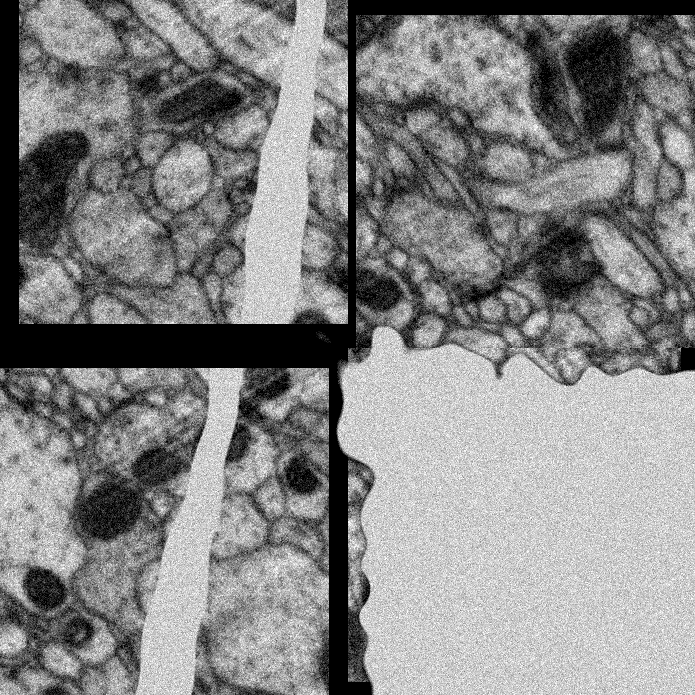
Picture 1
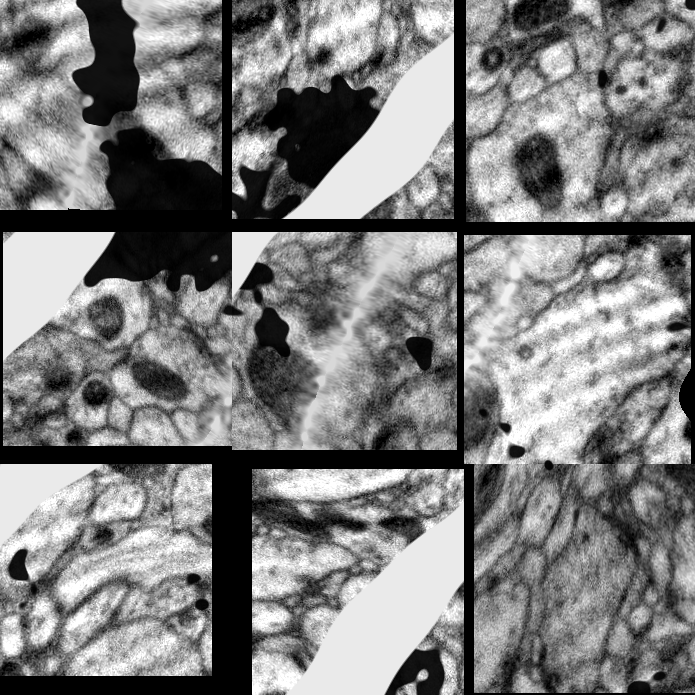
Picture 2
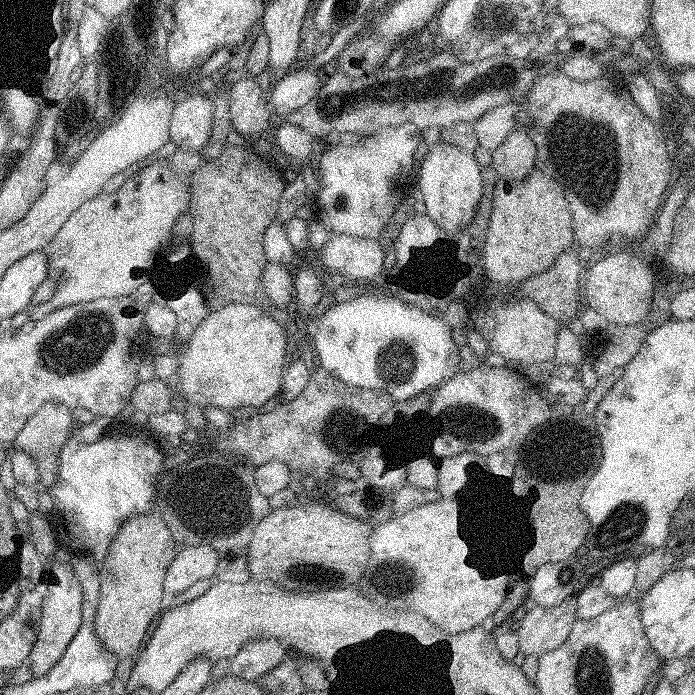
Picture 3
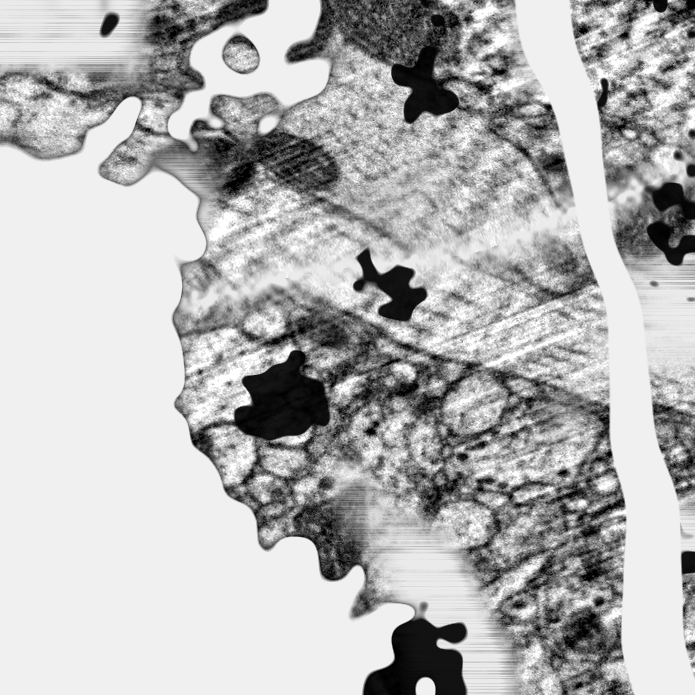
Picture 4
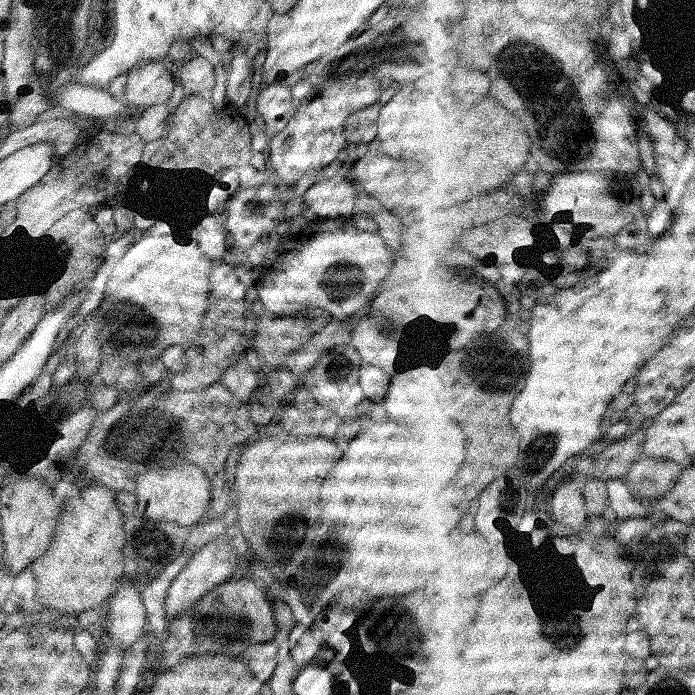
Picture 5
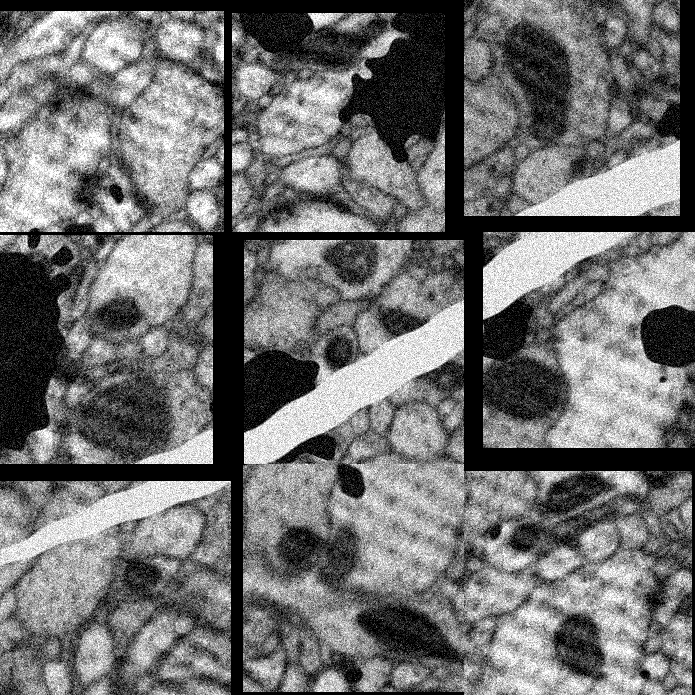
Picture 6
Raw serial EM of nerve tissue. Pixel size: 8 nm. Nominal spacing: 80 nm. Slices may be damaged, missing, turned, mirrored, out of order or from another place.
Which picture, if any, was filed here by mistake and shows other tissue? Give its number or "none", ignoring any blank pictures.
4

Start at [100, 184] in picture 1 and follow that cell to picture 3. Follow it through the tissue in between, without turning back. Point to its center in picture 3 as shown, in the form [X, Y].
[517, 154]

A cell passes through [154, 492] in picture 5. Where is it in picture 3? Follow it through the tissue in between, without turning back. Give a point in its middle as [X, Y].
[195, 562]

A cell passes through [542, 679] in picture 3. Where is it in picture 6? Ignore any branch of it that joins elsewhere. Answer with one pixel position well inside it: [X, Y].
[569, 659]

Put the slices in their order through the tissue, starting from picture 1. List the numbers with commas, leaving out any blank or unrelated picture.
1, 5, 6, 2, 3

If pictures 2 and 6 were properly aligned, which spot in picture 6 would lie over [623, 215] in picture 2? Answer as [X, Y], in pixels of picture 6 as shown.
[669, 670]

